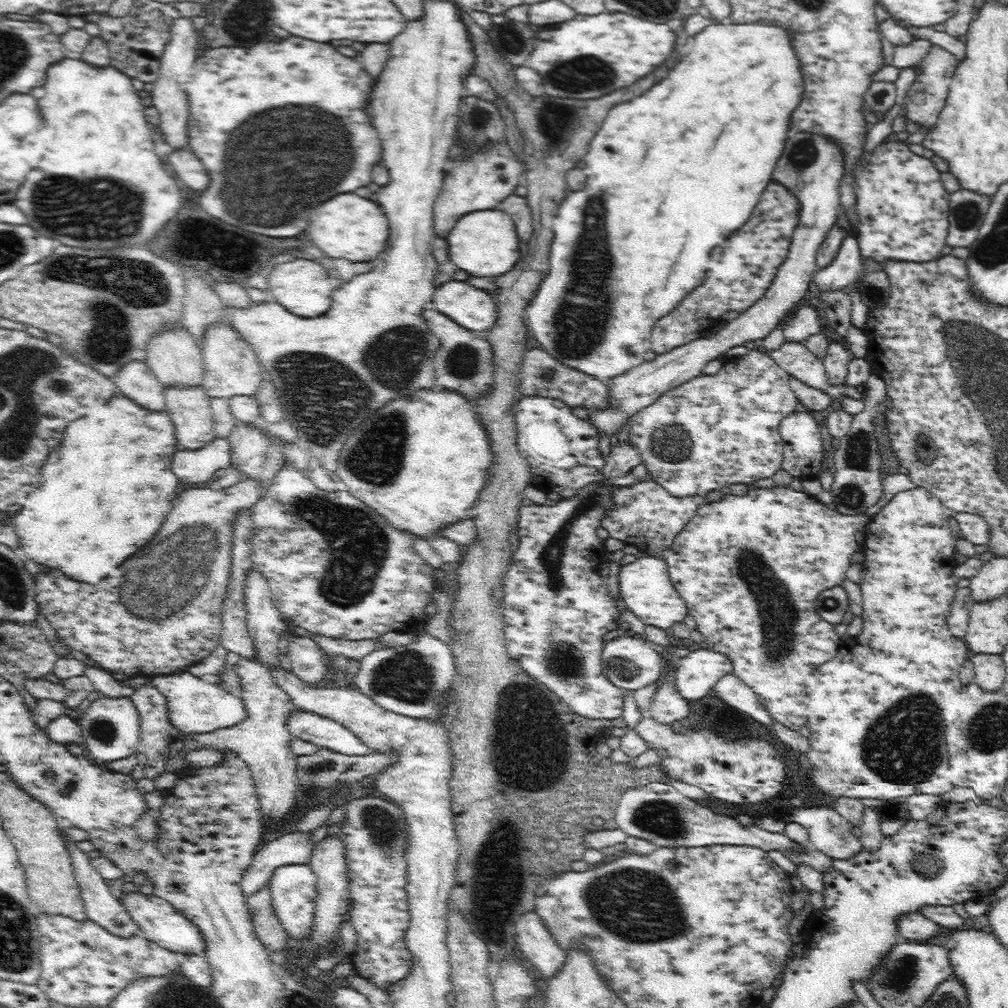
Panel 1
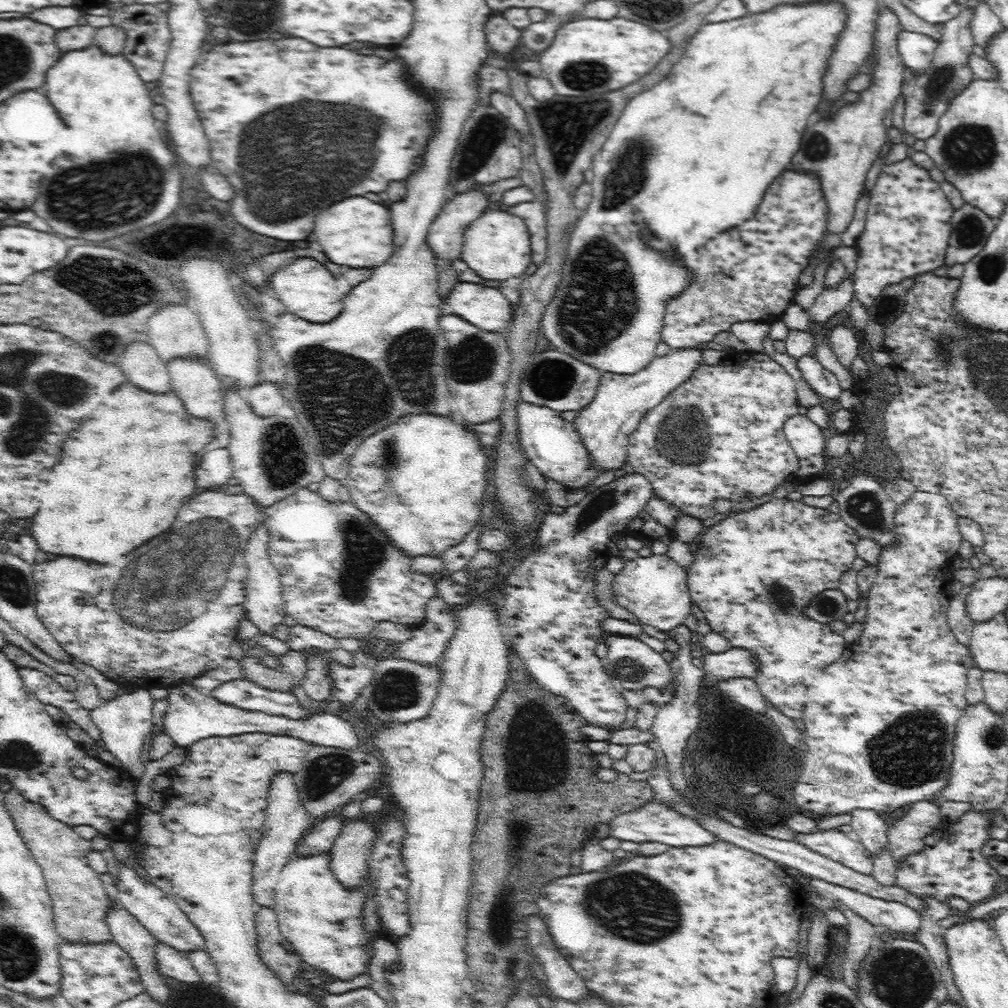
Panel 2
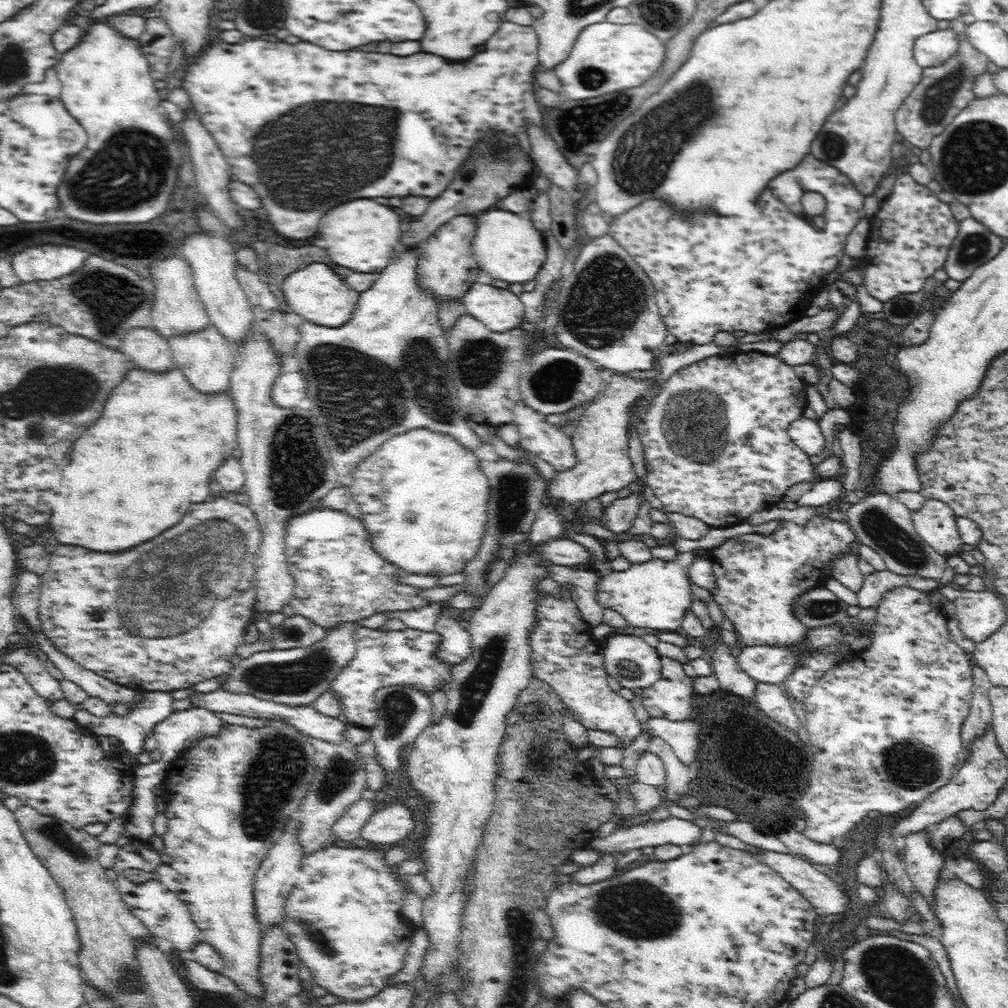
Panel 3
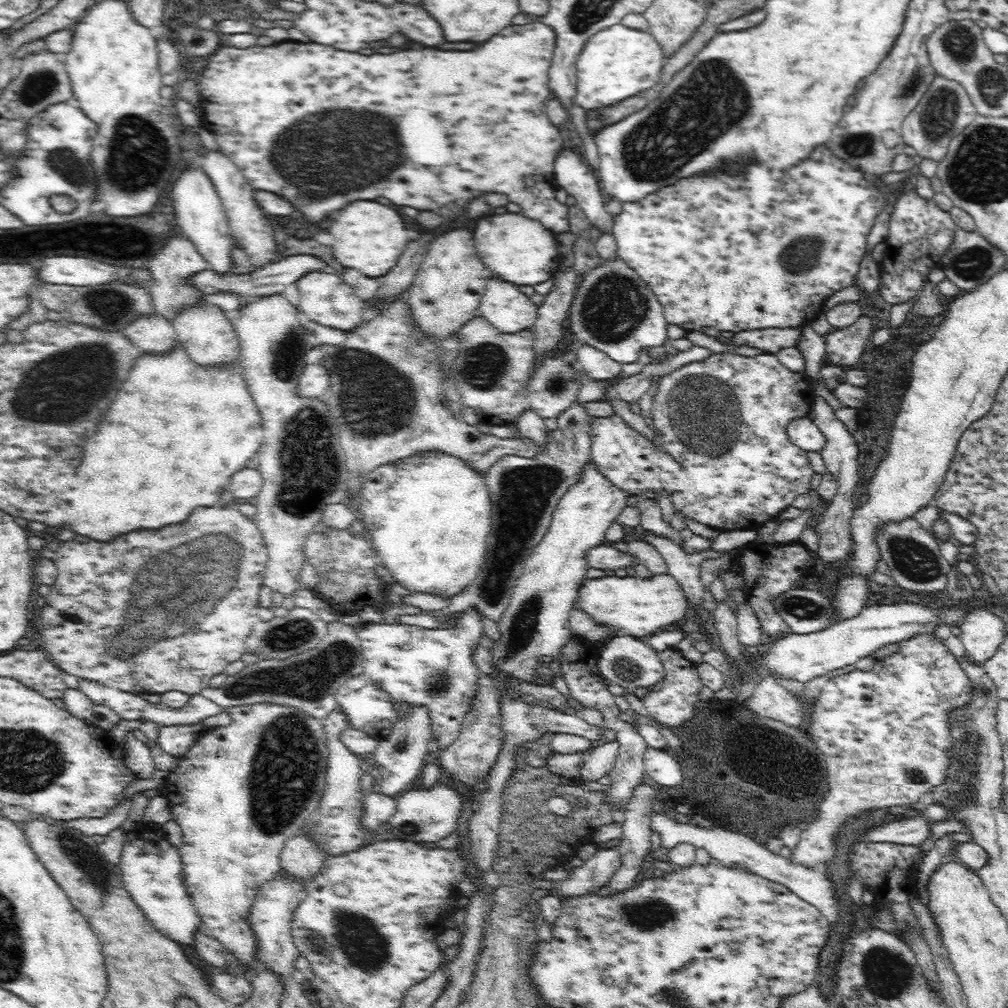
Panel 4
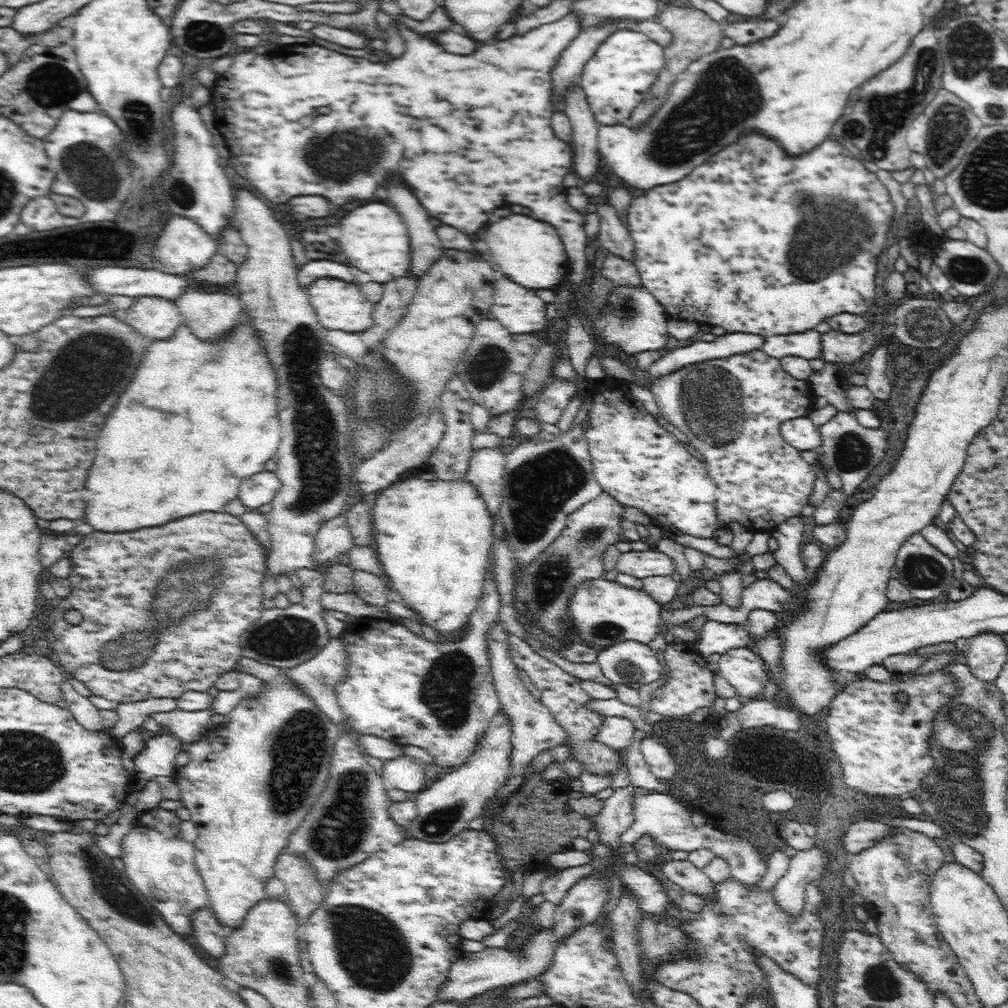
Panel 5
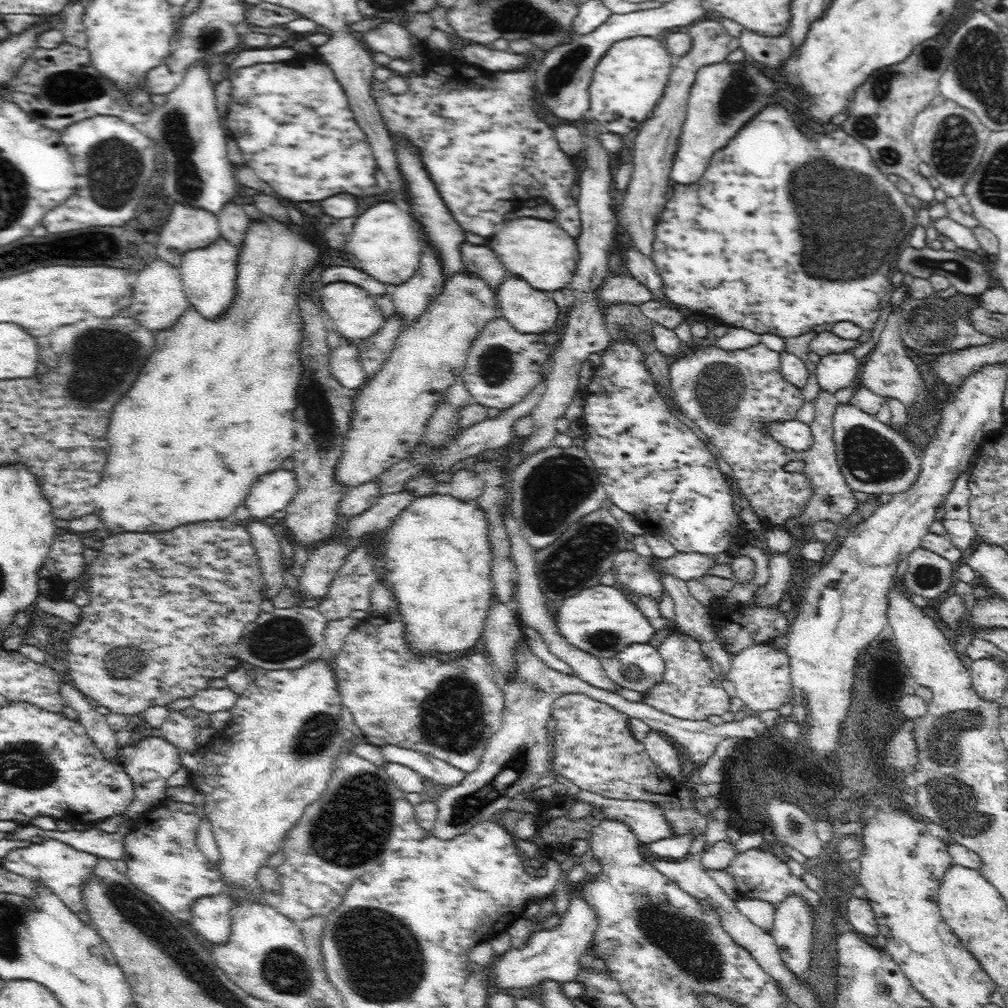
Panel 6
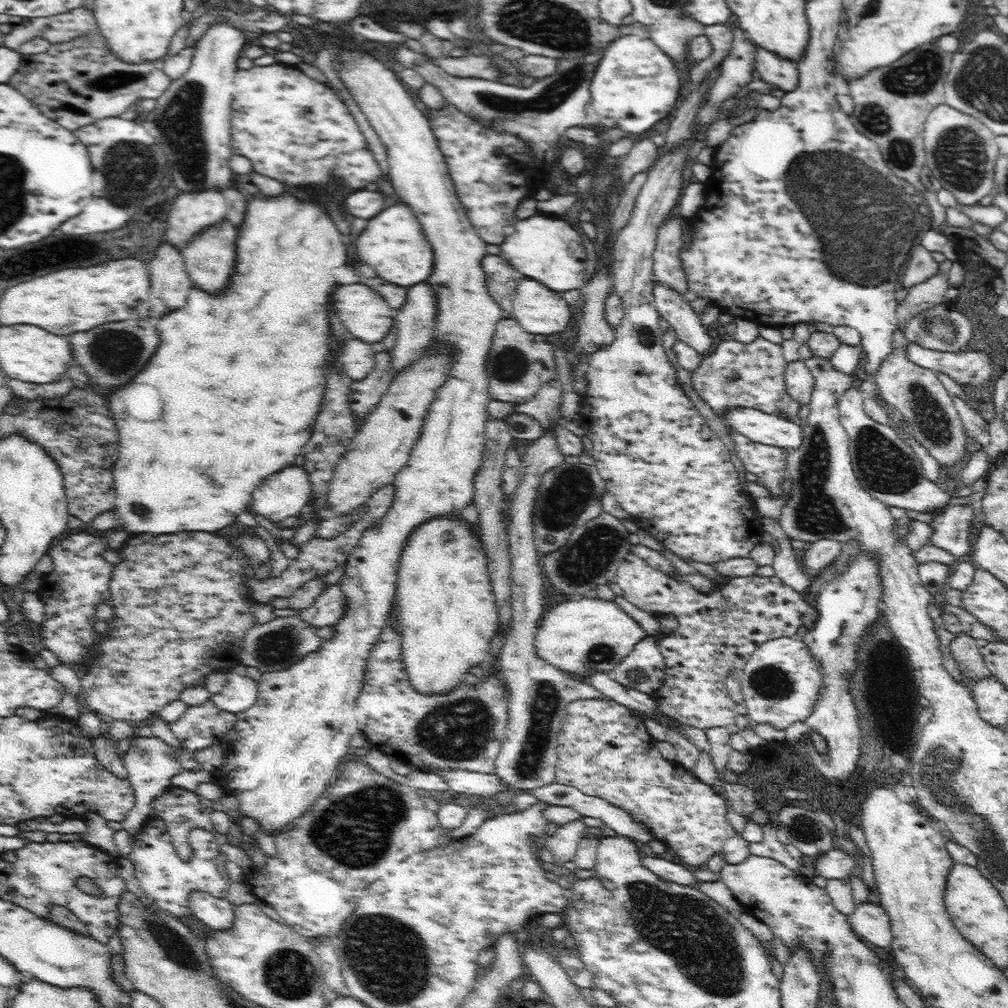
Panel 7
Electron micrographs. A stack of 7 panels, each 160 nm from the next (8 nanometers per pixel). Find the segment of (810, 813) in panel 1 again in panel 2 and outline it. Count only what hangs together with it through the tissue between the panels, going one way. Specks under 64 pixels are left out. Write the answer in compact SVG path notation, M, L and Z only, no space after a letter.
M829 829L816 834L796 836L794 841L852 871L868 876L874 872L872 854L853 835Z

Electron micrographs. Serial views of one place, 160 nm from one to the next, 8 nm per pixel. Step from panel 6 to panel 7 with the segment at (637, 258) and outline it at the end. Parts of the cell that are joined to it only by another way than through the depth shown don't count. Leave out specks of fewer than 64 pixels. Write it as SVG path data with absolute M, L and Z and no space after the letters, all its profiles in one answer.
M655 284L653 291L658 313L674 329L680 341L698 351L702 357L707 357L712 350L714 338L702 324L700 314L676 290Z

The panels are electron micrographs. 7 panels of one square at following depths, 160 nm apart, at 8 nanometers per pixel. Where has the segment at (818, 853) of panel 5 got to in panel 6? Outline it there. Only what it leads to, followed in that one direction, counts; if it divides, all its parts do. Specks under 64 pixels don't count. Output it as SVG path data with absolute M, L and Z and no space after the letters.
M786 897L777 906L771 934L784 964L804 981L812 960L812 927L812 911L800 897Z

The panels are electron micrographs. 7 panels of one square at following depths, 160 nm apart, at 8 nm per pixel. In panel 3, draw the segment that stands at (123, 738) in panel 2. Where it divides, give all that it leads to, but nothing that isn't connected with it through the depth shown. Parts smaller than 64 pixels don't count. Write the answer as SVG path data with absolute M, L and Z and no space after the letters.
M145 691L145 695L138 707L129 710L126 716L118 716L113 713L108 718L97 718L86 709L78 708L76 714L74 714L74 720L78 722L78 725L86 728L95 736L104 735L110 738L116 738L130 755L136 757L138 753L143 751L145 738L153 735L155 725L162 722L162 720L166 720L168 716L172 716L172 713L179 711L174 707L173 702L175 700L171 692Z

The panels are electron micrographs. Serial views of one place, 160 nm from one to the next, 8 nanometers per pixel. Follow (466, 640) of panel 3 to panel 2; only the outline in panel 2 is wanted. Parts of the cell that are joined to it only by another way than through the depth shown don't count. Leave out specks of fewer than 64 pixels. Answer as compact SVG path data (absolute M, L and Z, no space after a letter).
M432 597L427 604L424 623L414 627L410 640L397 644L395 654L422 666L438 666L456 632L456 616L444 600Z

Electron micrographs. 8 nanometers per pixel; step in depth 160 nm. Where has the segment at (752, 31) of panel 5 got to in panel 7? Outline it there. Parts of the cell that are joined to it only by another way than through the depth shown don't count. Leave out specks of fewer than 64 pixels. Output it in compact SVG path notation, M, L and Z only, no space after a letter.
M758 47L756 74L762 81L785 93L797 87L799 80L798 63L782 59L778 55Z

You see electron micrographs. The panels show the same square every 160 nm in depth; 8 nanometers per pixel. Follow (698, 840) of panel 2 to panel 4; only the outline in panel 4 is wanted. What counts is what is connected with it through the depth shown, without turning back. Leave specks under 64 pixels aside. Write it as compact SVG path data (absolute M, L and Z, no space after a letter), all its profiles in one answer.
M618 848L609 849L597 850L594 857L586 860L583 866L570 870L567 879L554 882L560 898L597 893L602 887L608 886L609 880L621 866Z

